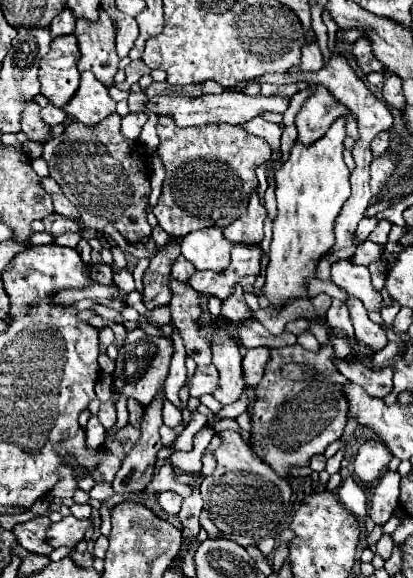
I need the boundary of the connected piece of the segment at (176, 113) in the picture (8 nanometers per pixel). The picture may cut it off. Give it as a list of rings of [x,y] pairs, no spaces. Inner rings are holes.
[[[223,92],[217,96],[201,96],[201,98],[187,98],[183,94],[173,96],[157,96],[157,100],[149,102],[149,110],[153,114],[169,114],[173,116],[175,124],[181,126],[203,126],[203,124],[231,124],[239,126],[249,122],[255,116],[261,116],[263,112],[279,112],[283,114],[291,104],[291,98],[283,96],[247,96],[245,92]]]

